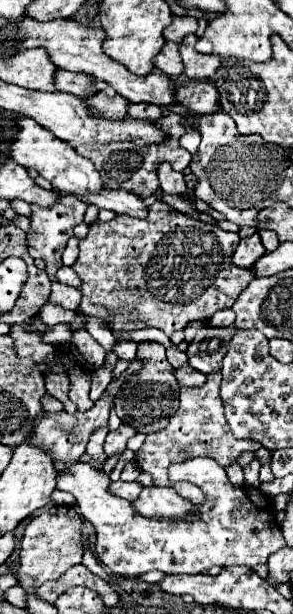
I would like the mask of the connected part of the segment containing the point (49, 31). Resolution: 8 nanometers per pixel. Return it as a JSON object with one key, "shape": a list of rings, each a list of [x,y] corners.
{"shape":[[[23,17],[21,21],[17,21],[17,27],[19,27],[19,37],[23,37],[23,41],[19,41],[21,49],[45,47],[49,51],[51,61],[57,67],[61,67],[65,71],[75,71],[75,73],[87,73],[101,81],[107,81],[129,103],[151,103],[151,105],[175,105],[177,103],[175,101],[177,85],[163,71],[151,71],[149,75],[133,75],[123,65],[119,65],[117,61],[107,57],[103,53],[103,41],[105,41],[103,29],[85,27],[85,25],[79,25],[69,19],[55,19],[55,21],[39,23],[29,17]]]}

